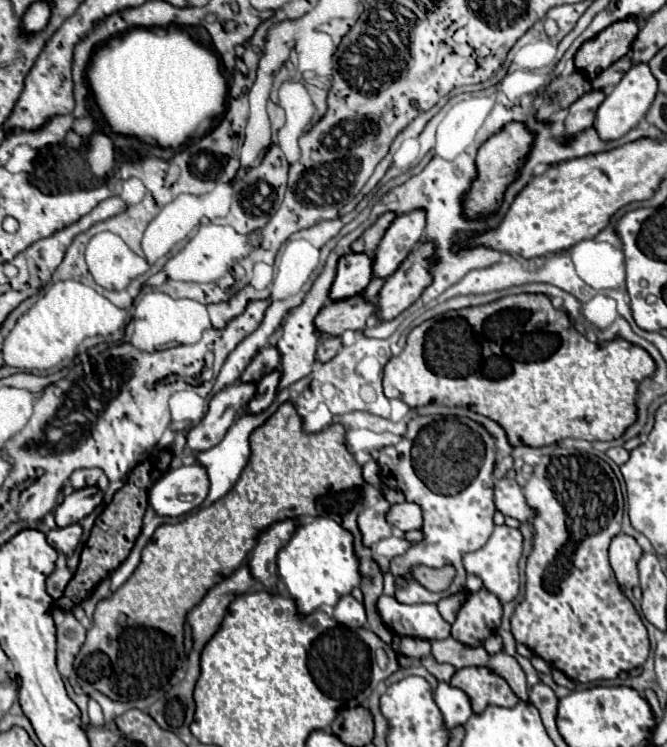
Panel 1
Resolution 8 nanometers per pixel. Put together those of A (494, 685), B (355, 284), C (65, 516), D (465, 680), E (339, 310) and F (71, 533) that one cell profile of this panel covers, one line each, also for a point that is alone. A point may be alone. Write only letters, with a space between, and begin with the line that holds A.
A D
B
C
E
F

